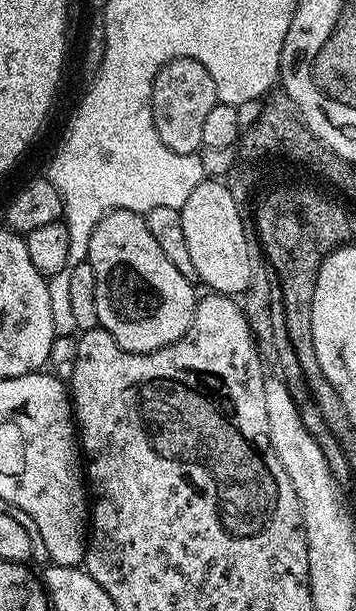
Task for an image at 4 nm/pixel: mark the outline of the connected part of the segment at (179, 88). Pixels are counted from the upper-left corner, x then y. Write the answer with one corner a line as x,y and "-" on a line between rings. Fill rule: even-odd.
178,58
162,65
152,83
150,123
156,131
157,141
164,144
171,154
197,155
204,148
202,142
202,125
204,119
214,110
218,103
214,78
202,62
190,58

